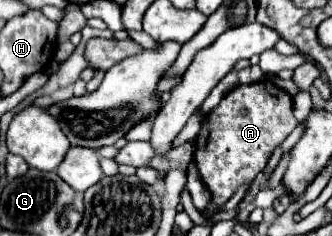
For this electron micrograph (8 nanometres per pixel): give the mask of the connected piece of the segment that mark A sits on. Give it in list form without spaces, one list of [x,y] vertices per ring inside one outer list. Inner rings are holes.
[[[270,79],[238,85],[230,91],[218,107],[214,107],[202,121],[202,129],[194,141],[194,161],[200,177],[212,193],[214,205],[224,205],[242,185],[252,183],[266,167],[272,151],[298,125],[292,115],[292,97],[276,87]]]

